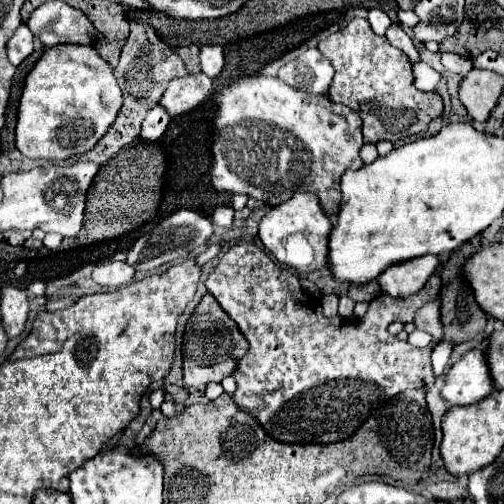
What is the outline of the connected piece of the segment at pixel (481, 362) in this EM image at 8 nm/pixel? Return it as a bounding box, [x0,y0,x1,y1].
[441,349,493,407]

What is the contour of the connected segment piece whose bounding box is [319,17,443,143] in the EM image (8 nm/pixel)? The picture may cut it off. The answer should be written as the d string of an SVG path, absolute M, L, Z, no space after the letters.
M351 19L341 31L323 39L319 51L335 67L329 97L361 115L365 143L377 143L381 139L395 143L403 137L425 133L429 123L443 113L441 95L413 87L415 79L409 57L393 47L385 37L375 35L367 19Z

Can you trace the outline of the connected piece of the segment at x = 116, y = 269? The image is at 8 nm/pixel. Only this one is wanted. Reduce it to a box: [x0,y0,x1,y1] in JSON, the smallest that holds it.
[91,261,135,289]

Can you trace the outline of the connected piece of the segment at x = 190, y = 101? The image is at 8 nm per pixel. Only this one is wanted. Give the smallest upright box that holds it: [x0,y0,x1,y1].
[159,73,213,117]

